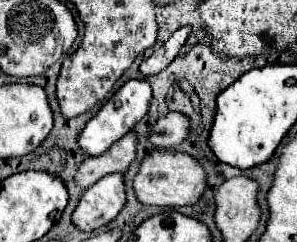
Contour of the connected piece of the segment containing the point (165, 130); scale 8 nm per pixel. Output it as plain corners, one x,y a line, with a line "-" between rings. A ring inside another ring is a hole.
171,112
157,120
157,124
153,126
153,132
149,136
149,142
157,148
171,148
171,146
177,146
183,140
187,140
189,132
191,132
189,118
185,114

